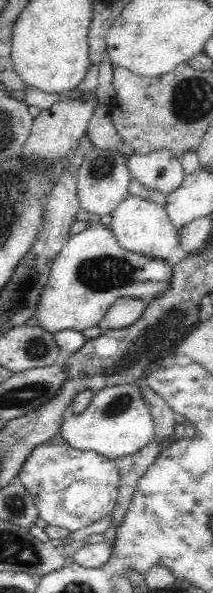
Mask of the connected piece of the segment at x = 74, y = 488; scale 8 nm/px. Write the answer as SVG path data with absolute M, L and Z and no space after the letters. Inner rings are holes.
M65 443L34 447L16 477L29 492L39 521L63 527L69 533L107 517L119 497L120 475L113 460L96 451L79 451Z

